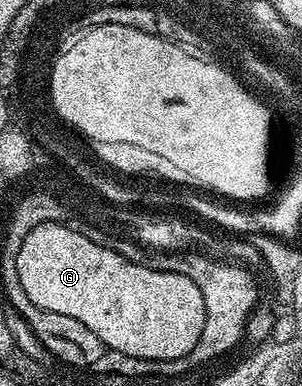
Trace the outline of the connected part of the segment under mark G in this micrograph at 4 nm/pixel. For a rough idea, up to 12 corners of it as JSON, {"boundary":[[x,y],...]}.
{"boundary":[[43,222],[18,250],[31,305],[106,349],[188,355],[191,279]]}

